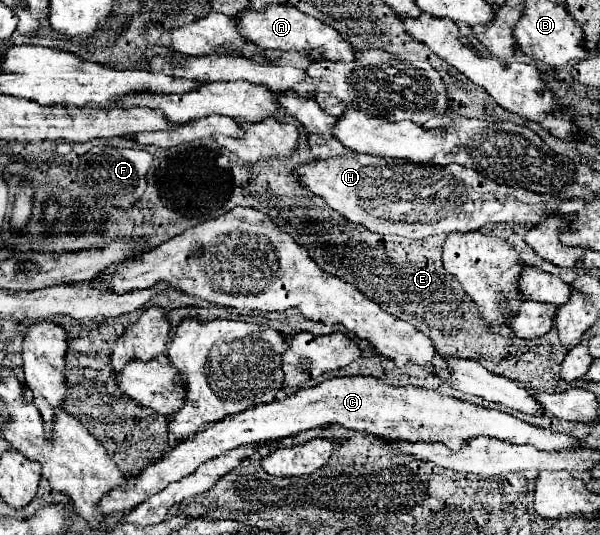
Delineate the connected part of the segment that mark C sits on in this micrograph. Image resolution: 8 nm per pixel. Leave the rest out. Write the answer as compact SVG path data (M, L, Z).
M341 377L341 379L327 379L317 387L297 391L295 395L287 397L285 401L271 401L267 405L251 407L243 413L237 413L233 417L227 417L219 423L207 425L207 429L199 431L195 439L181 441L173 451L169 451L161 461L149 465L139 477L135 477L133 485L127 485L125 489L113 489L113 493L107 493L99 501L99 509L105 515L117 515L127 509L137 507L147 497L163 491L169 483L187 477L193 473L201 463L219 457L235 447L249 445L249 443L261 443L269 441L273 437L291 437L301 431L339 423L347 429L367 431L377 437L389 437L389 439L403 439L403 441L439 441L443 445L449 445L449 449L461 449L461 445L467 443L471 437L495 437L507 443L527 443L537 449L577 449L581 443L575 437L553 433L549 429L539 429L535 425L529 425L513 415L507 415L503 411L485 409L479 405L471 405L467 401L459 401L453 397L447 397L439 391L419 389L419 387L393 387L387 385L375 377Z

